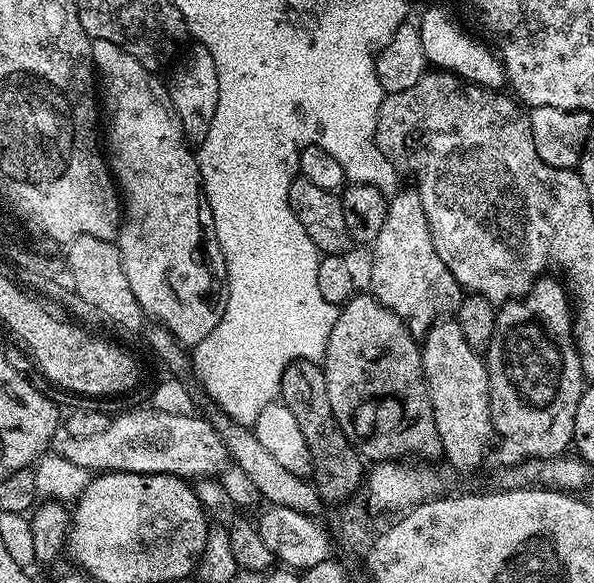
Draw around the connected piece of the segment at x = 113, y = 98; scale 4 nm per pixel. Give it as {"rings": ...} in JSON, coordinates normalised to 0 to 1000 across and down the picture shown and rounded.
{"rings":[[[162,70],[155,72],[155,113],[160,123],[160,129],[165,132],[165,151],[172,160],[172,192],[182,197],[182,254],[178,247],[178,273],[182,278],[182,286],[189,298],[189,307],[195,310],[197,324],[205,338],[205,376],[202,381],[202,403],[199,407],[199,424],[202,427],[202,441],[205,443],[205,456],[212,463],[212,477],[219,484],[219,497],[226,497],[226,511],[236,523],[239,525],[239,532],[251,544],[256,542],[264,557],[274,559],[283,575],[290,578],[291,583],[296,585],[298,590],[305,593],[327,593],[333,587],[340,587],[350,578],[354,573],[354,566],[360,566],[360,559],[367,559],[367,552],[374,545],[374,539],[377,537],[377,527],[380,525],[380,518],[384,516],[384,472],[380,470],[380,449],[377,448],[377,437],[374,436],[374,429],[367,422],[367,408],[364,407],[364,396],[360,395],[360,381],[357,379],[357,362],[340,348],[340,310],[337,307],[337,276],[333,273],[332,262],[325,259],[320,252],[316,240],[310,235],[310,225],[306,223],[306,209],[300,202],[300,196],[296,194],[295,184],[288,175],[288,161],[285,158],[285,146],[278,142],[274,137],[269,139],[269,130],[264,125],[256,123],[251,118],[246,118],[239,106],[232,106],[232,103],[222,98],[219,93],[212,91],[212,87],[200,84],[199,79],[192,79],[187,72],[175,70]]]}

